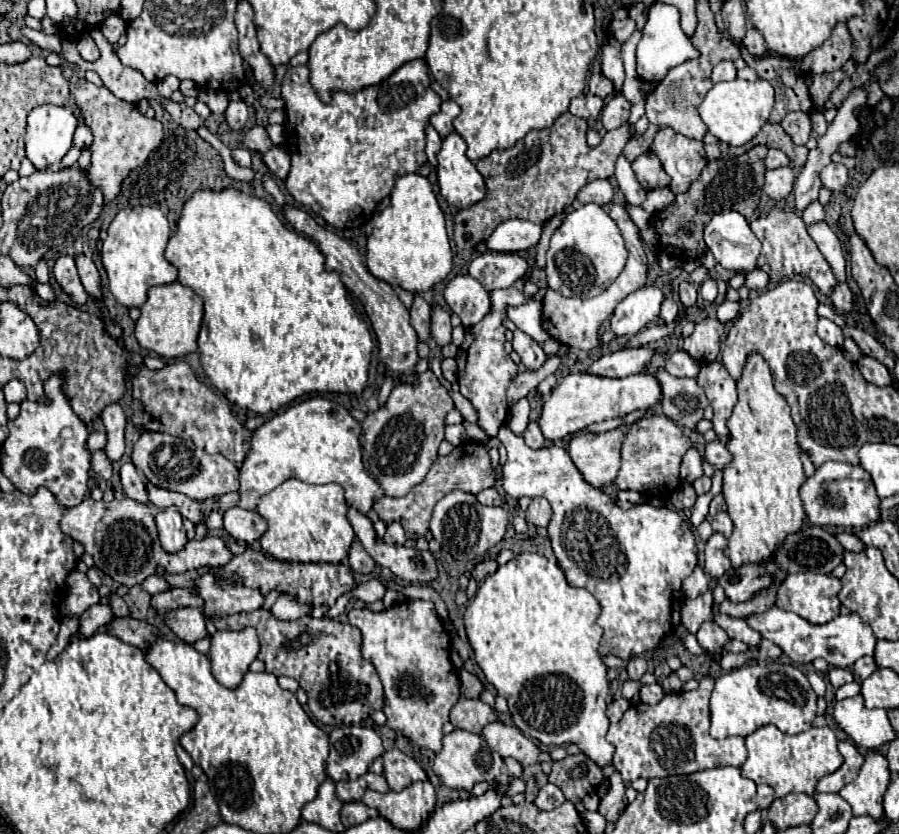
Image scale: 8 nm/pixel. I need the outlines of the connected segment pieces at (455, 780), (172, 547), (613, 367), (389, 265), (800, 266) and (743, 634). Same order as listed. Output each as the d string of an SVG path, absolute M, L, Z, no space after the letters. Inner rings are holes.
M455 729L453 733L443 737L443 749L437 753L435 763L433 763L433 771L439 775L439 779L447 785L447 787L461 787L465 791L471 791L475 783L479 781L495 781L499 779L499 775L503 773L503 759L497 751L491 751L485 743L485 739L481 735L463 731L463 729Z
M175 507L157 513L155 517L159 529L159 541L167 553L181 551L187 545L187 535L183 529L183 519Z
M639 347L639 349L621 349L613 353L601 355L597 361L593 361L587 369L589 375L599 377L627 377L641 373L649 357L653 355L653 349Z
M409 173L409 175L397 179L395 189L391 191L391 205L373 217L373 231L367 237L367 255L365 257L367 257L367 269L373 277L387 281L393 287L399 285L401 289L411 291L411 293L429 291L435 283L439 283L447 277L447 273L451 271L451 265L453 265L453 261L451 261L453 253L451 253L447 229L445 229L443 211L431 191L431 183L425 177L421 177L417 173Z
M775 205L767 215L755 219L751 223L751 229L757 235L757 239L763 243L761 255L757 259L757 267L769 275L771 283L779 283L779 281L791 279L795 275L805 275L819 287L821 293L831 295L837 279L835 279L827 259L815 247L815 241L809 237L803 219L795 211L785 211Z
M713 605L713 615L715 615L715 623L731 637L731 639L739 639L743 643L747 643L749 647L757 647L761 641L761 635L757 631L753 631L743 619L733 619L729 615L723 615L719 611L719 605Z

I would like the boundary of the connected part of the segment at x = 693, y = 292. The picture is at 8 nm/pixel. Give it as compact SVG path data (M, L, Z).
M681 283L679 285L679 297L681 297L681 303L689 309L689 307L693 307L693 305L697 305L697 287L693 285L693 283Z

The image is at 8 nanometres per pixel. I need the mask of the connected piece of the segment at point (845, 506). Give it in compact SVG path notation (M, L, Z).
M827 461L815 469L815 475L803 483L799 493L809 521L819 527L859 531L881 519L881 499L875 491L875 483L871 475L867 475L867 471L863 471L863 467L859 465Z

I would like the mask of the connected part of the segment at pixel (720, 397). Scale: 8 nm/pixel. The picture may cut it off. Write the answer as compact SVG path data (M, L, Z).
M713 361L701 365L701 371L697 375L697 383L703 387L709 405L713 407L713 431L719 439L727 439L727 419L731 417L731 411L737 403L737 391L735 391L735 379L731 379L729 371Z

